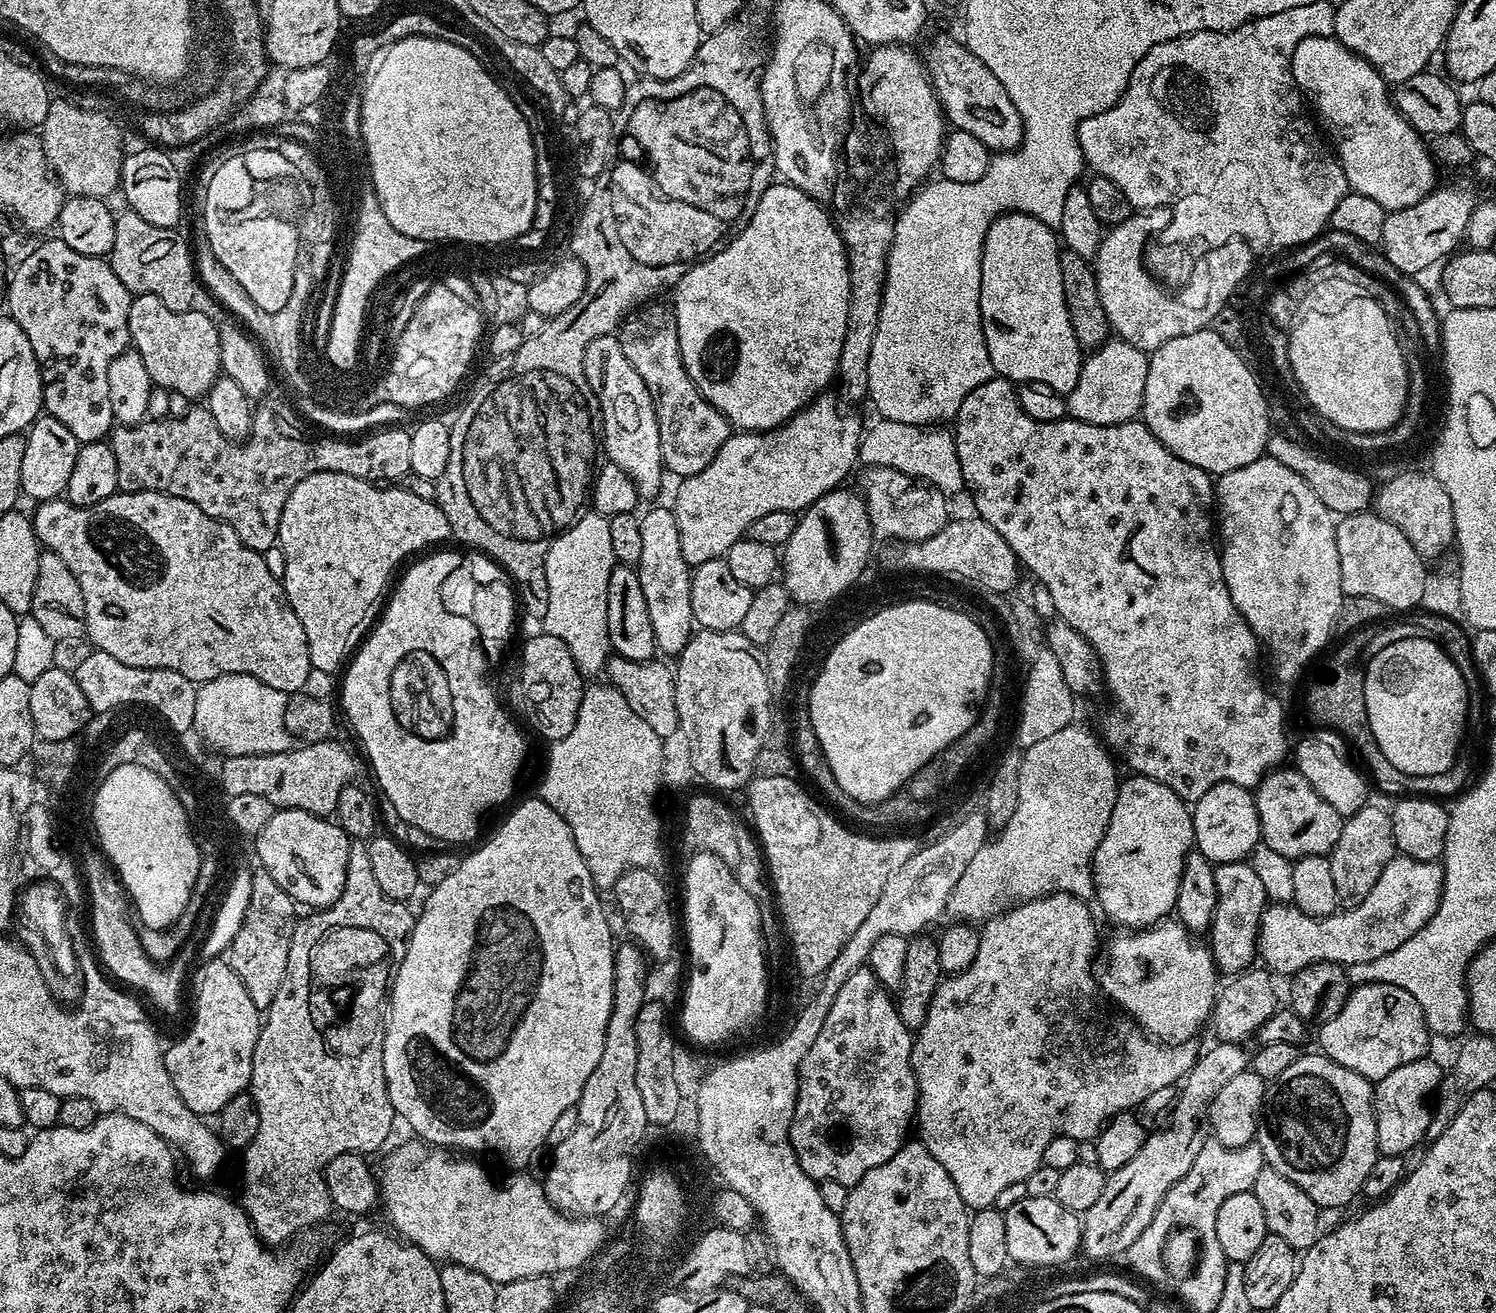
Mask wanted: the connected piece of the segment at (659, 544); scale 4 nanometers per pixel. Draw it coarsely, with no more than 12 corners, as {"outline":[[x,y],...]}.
{"outline":[[671,507],[640,516],[634,565],[656,647],[692,637],[692,568]]}

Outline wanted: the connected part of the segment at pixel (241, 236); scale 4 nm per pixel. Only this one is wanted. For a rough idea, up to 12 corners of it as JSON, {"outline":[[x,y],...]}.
{"outline":[[277,216],[206,221],[253,302],[282,310],[302,246]]}

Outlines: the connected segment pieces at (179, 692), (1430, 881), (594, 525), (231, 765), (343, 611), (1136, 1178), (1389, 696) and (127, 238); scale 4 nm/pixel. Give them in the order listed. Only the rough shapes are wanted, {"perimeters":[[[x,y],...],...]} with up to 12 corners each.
{"perimeters":[[[92,650],[74,675],[93,713],[143,706],[194,722],[197,685]],[[1397,854],[1355,908],[1269,903],[1273,973],[1374,962],[1440,908],[1443,863]],[[585,511],[547,545],[543,627],[578,670],[610,657],[608,521]],[[336,738],[229,760],[232,793],[335,813],[356,764]],[[342,470],[282,506],[282,583],[339,673],[392,571],[453,535],[435,499]],[[1216,1042],[1179,1085],[1167,1126],[1107,1173],[1082,1216],[1083,1255],[1123,1257],[1194,1166],[1218,1090],[1250,1068]],[[1435,639],[1364,668],[1370,730],[1408,776],[1458,760],[1468,684]],[[116,216],[110,263],[137,296],[193,311],[198,279],[176,228]]]}

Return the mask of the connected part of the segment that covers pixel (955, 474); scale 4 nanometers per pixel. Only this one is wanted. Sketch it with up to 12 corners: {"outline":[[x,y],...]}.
{"outline":[[883,418],[861,465],[890,466],[945,494],[965,491],[947,427]]}

